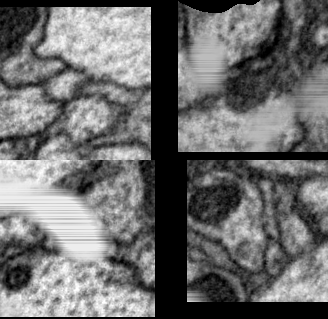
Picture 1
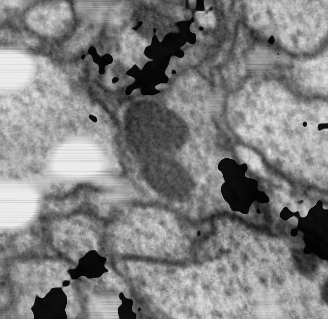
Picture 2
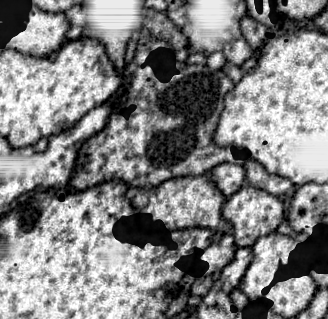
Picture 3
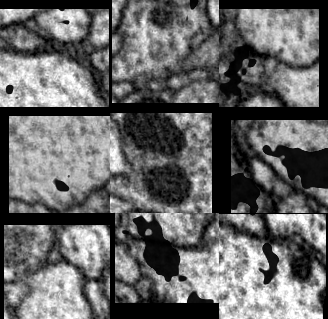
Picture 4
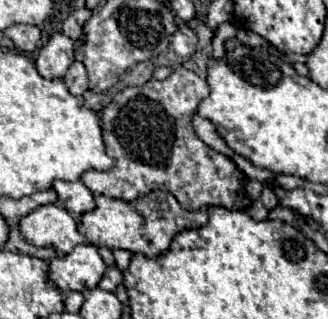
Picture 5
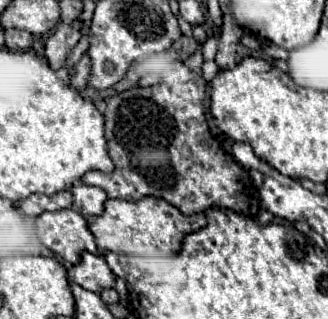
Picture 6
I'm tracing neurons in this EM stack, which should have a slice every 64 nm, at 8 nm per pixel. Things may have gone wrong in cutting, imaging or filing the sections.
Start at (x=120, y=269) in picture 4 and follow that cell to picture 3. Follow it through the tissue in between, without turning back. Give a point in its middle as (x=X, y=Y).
(x=218, y=255)

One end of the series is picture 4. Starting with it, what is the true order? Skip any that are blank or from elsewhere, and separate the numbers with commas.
4, 3, 2, 6, 1, 5

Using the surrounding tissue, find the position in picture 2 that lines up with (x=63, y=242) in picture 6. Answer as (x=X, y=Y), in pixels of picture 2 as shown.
(x=70, y=244)

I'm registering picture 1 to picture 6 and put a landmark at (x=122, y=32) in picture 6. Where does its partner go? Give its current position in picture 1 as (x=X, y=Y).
(x=232, y=212)

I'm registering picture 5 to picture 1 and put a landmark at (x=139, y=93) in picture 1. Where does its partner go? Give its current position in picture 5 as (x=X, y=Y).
(x=7, y=202)

